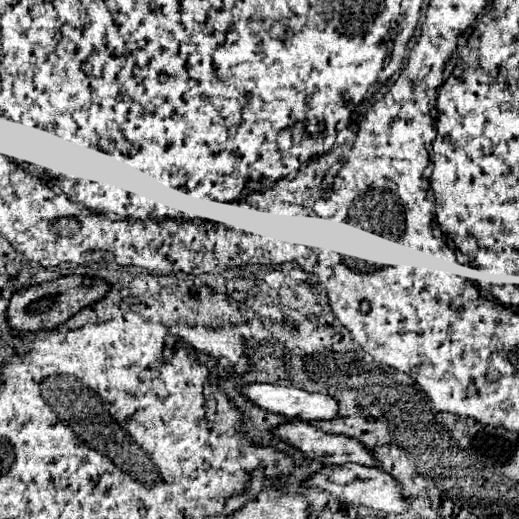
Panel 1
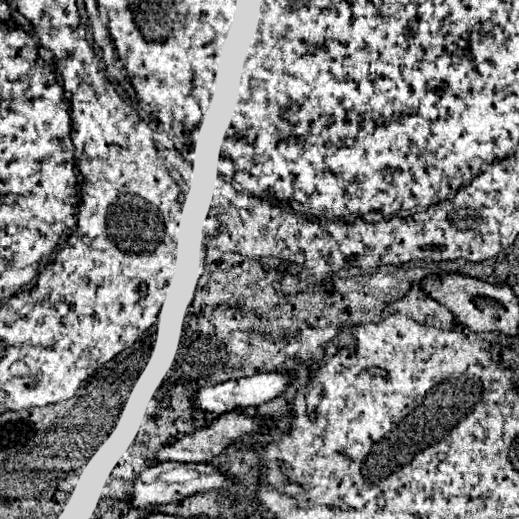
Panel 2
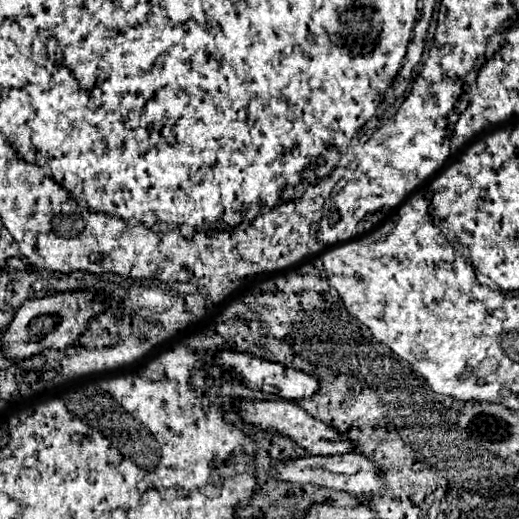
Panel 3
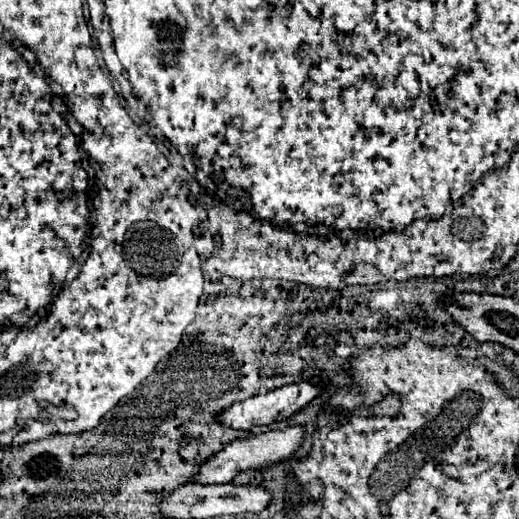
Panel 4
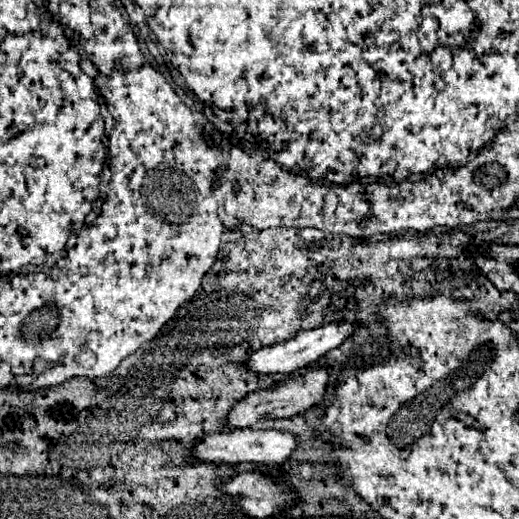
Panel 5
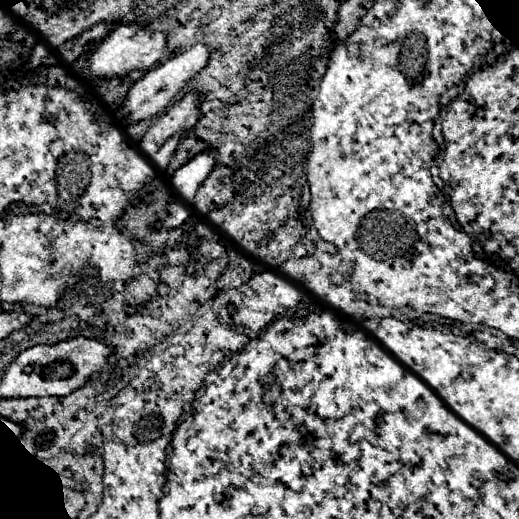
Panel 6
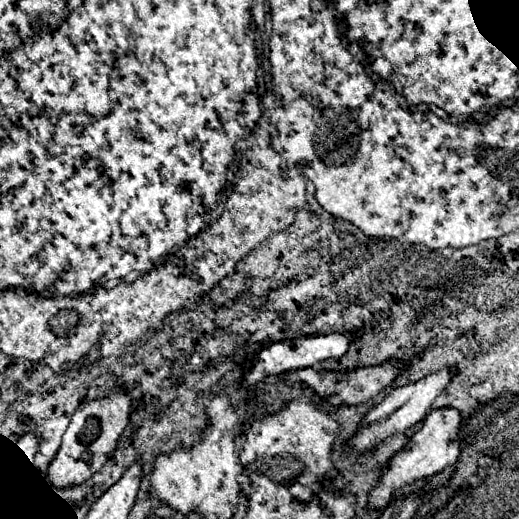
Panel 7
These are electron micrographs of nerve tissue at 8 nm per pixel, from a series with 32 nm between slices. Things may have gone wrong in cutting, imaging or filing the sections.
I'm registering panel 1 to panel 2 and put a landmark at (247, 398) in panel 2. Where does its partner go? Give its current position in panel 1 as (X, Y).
(276, 406)

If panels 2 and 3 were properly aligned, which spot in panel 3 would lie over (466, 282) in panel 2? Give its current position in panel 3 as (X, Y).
(69, 294)

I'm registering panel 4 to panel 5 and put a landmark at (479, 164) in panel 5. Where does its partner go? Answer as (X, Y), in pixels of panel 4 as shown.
(459, 217)

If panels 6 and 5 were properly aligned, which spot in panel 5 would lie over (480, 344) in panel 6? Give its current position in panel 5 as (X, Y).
(164, 47)

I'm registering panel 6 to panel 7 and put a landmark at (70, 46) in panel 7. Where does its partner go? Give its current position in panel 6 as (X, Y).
(416, 498)

